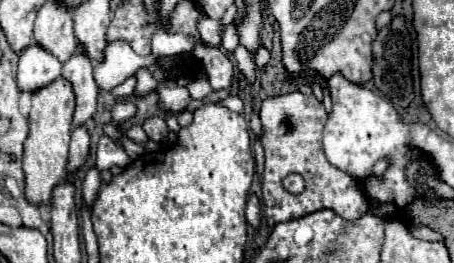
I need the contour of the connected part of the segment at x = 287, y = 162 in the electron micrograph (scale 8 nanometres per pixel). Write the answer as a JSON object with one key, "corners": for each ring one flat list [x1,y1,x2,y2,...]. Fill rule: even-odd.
{"corners":[[300,91,278,95,262,101,260,121,262,121,262,145,266,153,264,179,262,179,262,203,264,219,268,225,280,221,290,221,304,217,314,211,332,209,340,217,354,221,367,213,368,202,360,191,360,185,352,175,332,167,322,149,322,131,328,113,324,105,314,95,302,95],[290,173,300,173,304,177,306,189,300,195,292,195,282,187,282,179]]}

